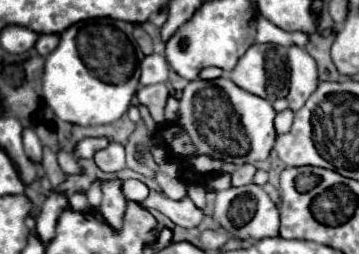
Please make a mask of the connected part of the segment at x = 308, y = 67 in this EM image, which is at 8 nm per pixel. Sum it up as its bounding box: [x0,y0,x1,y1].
[287,45,319,111]

